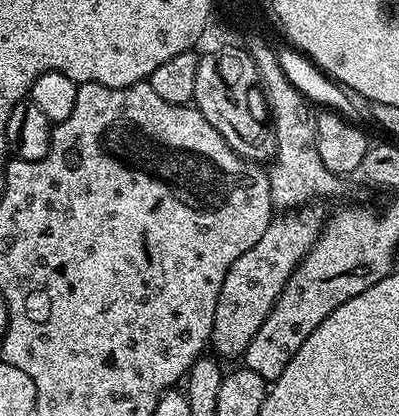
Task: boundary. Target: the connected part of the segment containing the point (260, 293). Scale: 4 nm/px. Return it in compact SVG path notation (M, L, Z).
M311 201L301 207L286 209L275 214L268 229L264 229L264 237L260 237L260 241L256 241L256 245L252 245L252 249L248 249L248 253L242 254L232 264L232 269L228 269L228 277L224 277L224 285L220 285L220 297L216 301L216 313L210 334L209 346L212 351L214 347L213 354L215 356L221 357L223 360L241 360L245 356L248 345L252 345L252 337L256 337L260 325L264 325L268 313L272 313L272 305L276 305L288 277L292 277L292 273L300 265L302 258L314 248L314 243L322 233L324 214L322 215L318 206L317 202Z

